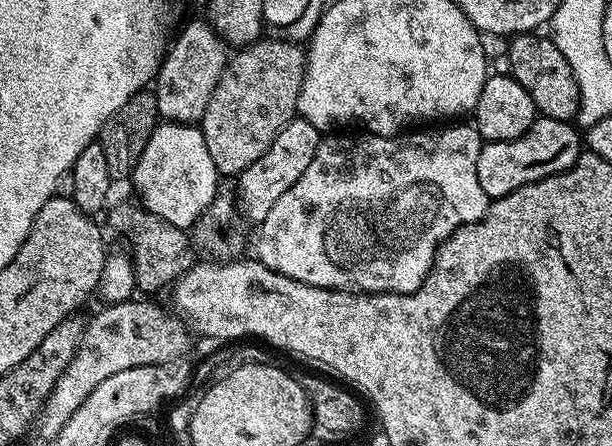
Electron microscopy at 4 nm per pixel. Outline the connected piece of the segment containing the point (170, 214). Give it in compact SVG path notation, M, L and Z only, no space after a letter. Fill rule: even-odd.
M165 121L159 122L148 145L144 145L132 176L132 184L142 198L141 206L183 229L193 228L204 209L219 195L218 182L220 176L216 165L212 165L208 145L204 145L201 126Z

